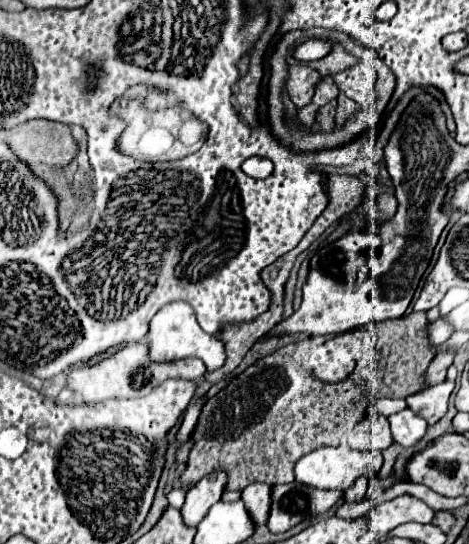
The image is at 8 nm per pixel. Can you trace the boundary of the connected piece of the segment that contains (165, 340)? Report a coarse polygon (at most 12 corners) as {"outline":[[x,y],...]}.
{"outline":[[170,302],[150,320],[154,362],[196,356],[206,372],[226,362],[188,302]]}

